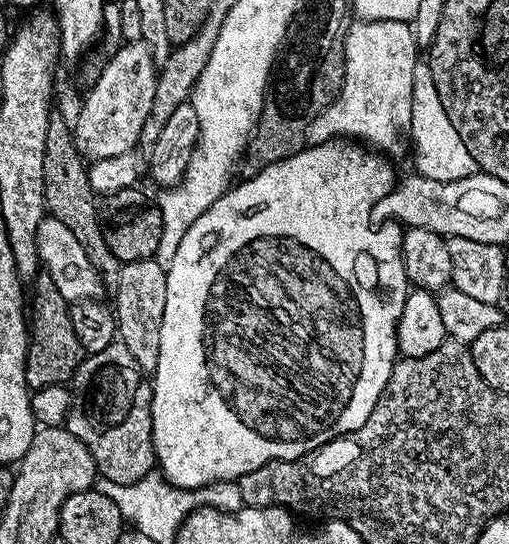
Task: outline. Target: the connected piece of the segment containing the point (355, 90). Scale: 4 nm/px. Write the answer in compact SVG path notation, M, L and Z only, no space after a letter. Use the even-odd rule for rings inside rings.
M361 20L351 23L345 40L345 79L341 92L332 104L316 116L309 126L307 141L311 145L349 138L365 142L369 147L383 152L392 160L409 153L411 145L412 118L412 86L414 68L420 60L420 51L415 44L413 27L402 21L370 21Z

